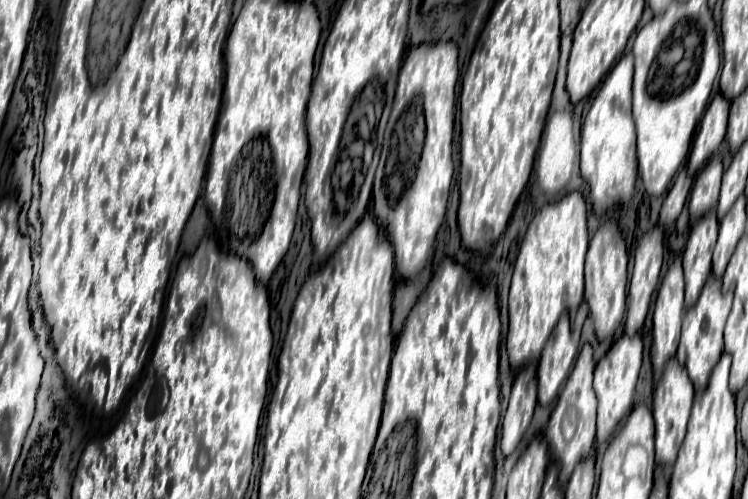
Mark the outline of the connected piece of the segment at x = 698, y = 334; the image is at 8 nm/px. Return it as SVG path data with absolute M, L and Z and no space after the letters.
M710 277L708 283L704 285L702 295L696 301L696 305L684 315L682 339L680 339L680 347L678 347L678 363L688 371L696 391L706 389L710 373L714 371L714 365L718 365L718 357L722 357L722 351L724 351L722 333L724 333L726 317L730 313L730 305L732 305L732 297L724 297L720 283L714 277Z

